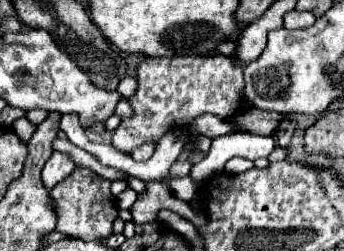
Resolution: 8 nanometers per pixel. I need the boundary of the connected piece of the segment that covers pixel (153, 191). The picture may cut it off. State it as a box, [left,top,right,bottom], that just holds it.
[130,182,208,229]

